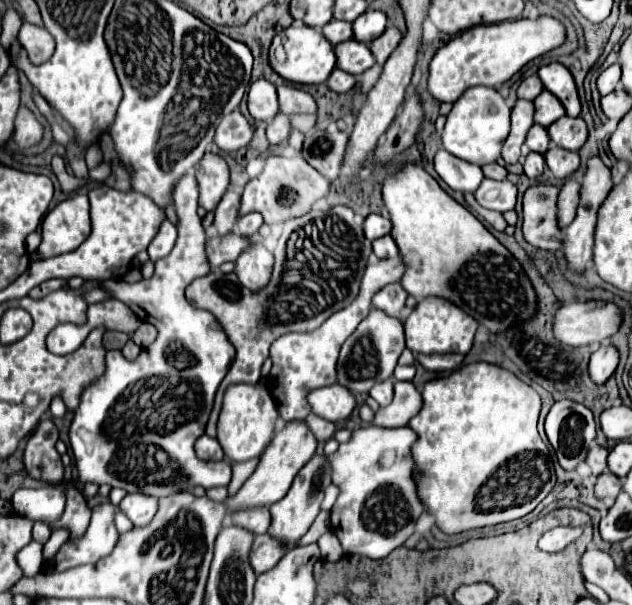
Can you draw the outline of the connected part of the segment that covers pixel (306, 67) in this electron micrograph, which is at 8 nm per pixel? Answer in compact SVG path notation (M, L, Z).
M295 23L291 27L287 27L285 31L281 31L269 49L269 63L271 67L287 81L293 83L323 83L327 81L327 77L331 75L337 57L335 57L335 49L329 43L329 39L325 39L325 35L319 29L313 29L305 23Z

